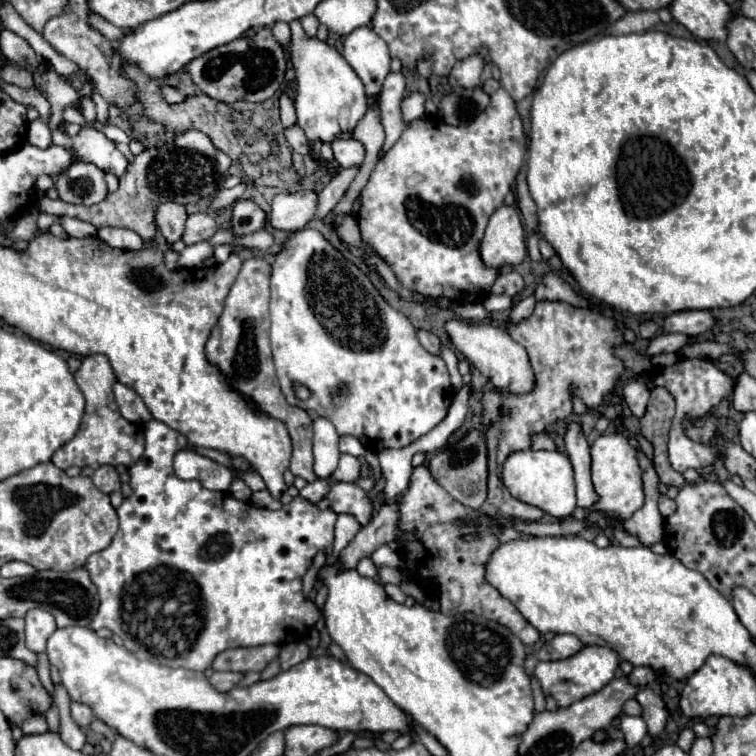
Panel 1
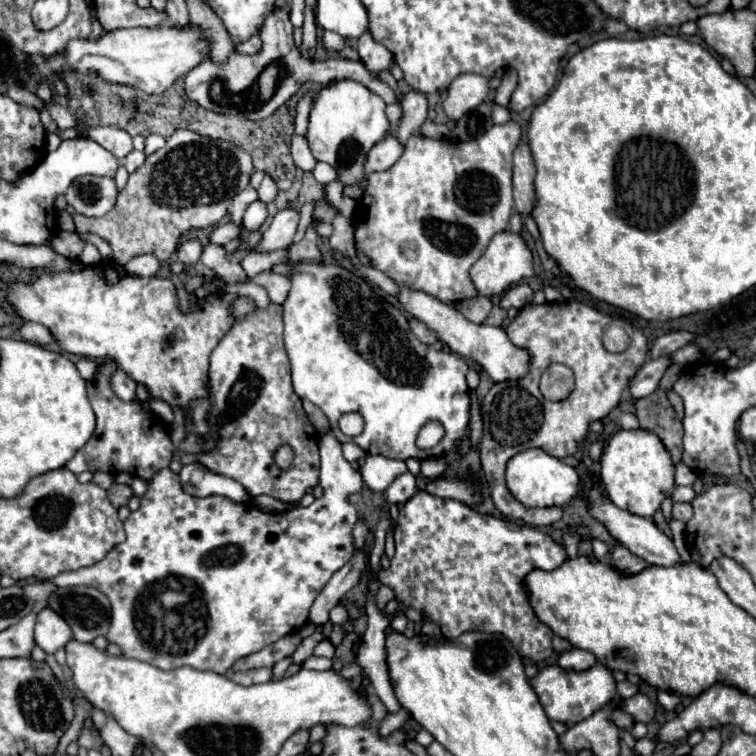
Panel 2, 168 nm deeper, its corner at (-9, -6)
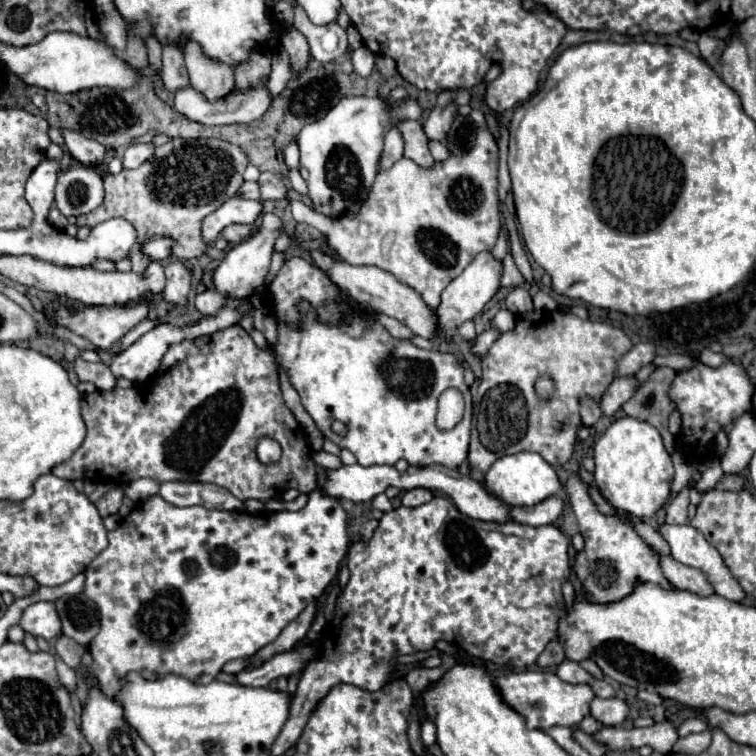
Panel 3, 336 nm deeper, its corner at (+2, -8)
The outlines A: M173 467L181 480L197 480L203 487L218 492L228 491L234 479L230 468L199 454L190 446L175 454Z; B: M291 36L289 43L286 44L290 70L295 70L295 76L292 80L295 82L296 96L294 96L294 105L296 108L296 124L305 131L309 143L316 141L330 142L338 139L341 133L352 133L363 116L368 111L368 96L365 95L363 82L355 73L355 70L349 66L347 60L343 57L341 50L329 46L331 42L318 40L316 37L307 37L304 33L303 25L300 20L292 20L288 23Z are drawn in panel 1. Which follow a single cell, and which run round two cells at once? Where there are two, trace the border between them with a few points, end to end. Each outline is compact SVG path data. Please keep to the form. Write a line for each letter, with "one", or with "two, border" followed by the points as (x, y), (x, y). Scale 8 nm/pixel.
A: one
B: one

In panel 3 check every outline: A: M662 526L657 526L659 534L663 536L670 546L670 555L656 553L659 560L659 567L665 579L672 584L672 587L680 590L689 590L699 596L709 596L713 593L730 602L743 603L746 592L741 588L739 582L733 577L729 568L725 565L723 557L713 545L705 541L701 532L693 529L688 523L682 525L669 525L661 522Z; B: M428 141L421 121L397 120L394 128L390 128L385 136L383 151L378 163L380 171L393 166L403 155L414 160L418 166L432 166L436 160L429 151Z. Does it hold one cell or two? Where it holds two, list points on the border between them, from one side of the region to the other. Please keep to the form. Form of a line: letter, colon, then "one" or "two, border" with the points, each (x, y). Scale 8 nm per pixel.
A: two, border (670, 555), (682, 563), (698, 569), (714, 592)
B: two, border (394, 126), (402, 138), (404, 154)

